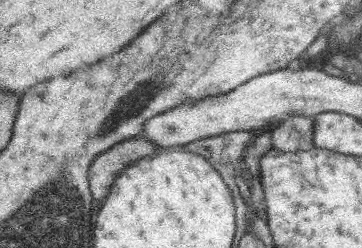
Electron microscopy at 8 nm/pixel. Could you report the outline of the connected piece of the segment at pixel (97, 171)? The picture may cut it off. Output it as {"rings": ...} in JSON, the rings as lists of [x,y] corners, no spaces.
{"rings":[[[143,136],[132,138],[112,145],[107,151],[100,153],[88,171],[90,191],[94,199],[104,199],[108,195],[110,185],[116,180],[116,176],[130,166],[134,161],[142,157],[154,155],[160,149],[147,141]]]}

